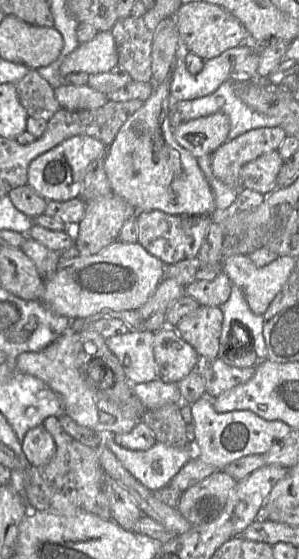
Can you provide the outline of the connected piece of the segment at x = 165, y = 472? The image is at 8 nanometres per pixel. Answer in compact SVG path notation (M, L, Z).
M104 435L105 444L121 464L152 491L169 485L181 468L195 457L195 446L176 447L156 442L148 450L130 450L118 445L113 435Z

